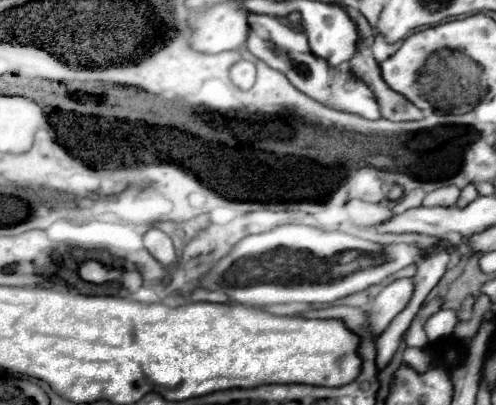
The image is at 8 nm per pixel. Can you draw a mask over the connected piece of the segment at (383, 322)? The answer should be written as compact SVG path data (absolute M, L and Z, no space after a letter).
M401 278L381 290L381 294L369 306L369 326L375 334L381 334L389 322L407 308L413 288L415 284L411 278Z

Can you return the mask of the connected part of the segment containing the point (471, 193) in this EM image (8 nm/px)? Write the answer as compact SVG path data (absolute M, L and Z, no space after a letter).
M471 182L471 184L467 184L463 190L461 190L461 196L459 196L459 202L457 202L457 206L467 206L471 200L475 200L479 196L479 192L477 192L477 186Z

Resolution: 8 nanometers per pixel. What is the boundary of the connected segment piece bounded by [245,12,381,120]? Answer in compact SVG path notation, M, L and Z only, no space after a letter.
M247 14L247 22L249 22L249 36L247 36L247 50L259 58L261 62L265 62L269 68L283 72L289 82L301 90L303 94L307 94L309 98L341 110L341 112L349 112L349 114L357 114L363 116L367 120L379 120L381 112L379 112L379 104L371 92L371 88L359 80L353 72L337 72L333 66L329 66L327 60L317 58L307 42L307 36L303 32L295 32L293 28L289 28L285 22L267 16L267 14Z

